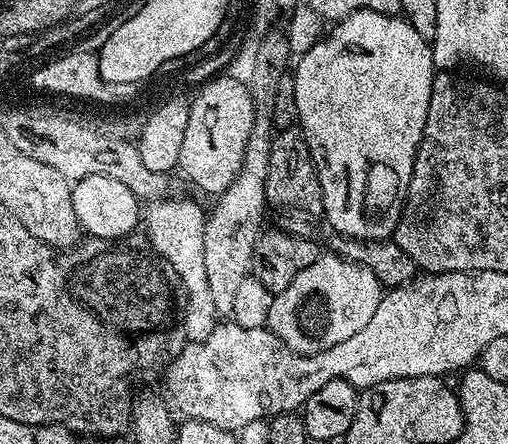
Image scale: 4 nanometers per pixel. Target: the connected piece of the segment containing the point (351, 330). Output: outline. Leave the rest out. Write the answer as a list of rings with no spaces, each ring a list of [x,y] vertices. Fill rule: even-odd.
[[[337,253],[329,254],[319,254],[308,269],[296,273],[292,285],[277,292],[272,309],[268,309],[266,327],[288,349],[301,355],[324,353],[324,349],[332,349],[332,345],[340,345],[340,341],[348,341],[348,337],[360,333],[375,315],[384,294],[381,281],[368,268]]]

